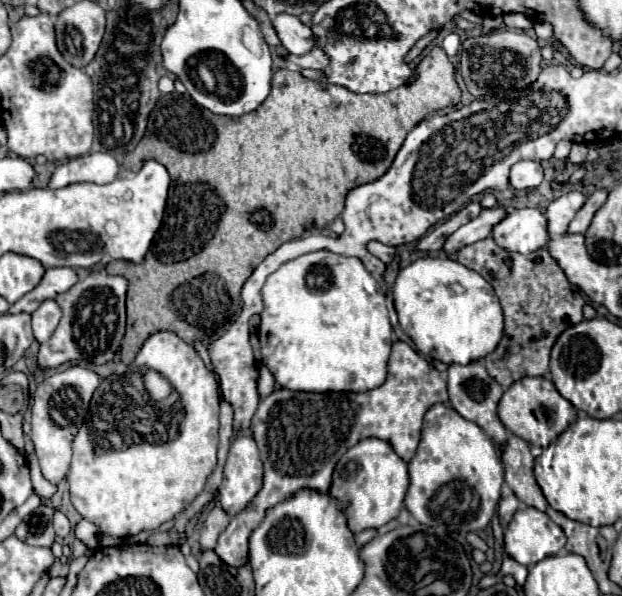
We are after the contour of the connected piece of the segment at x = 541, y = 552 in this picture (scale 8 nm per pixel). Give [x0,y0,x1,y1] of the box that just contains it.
[505,507,565,565]

